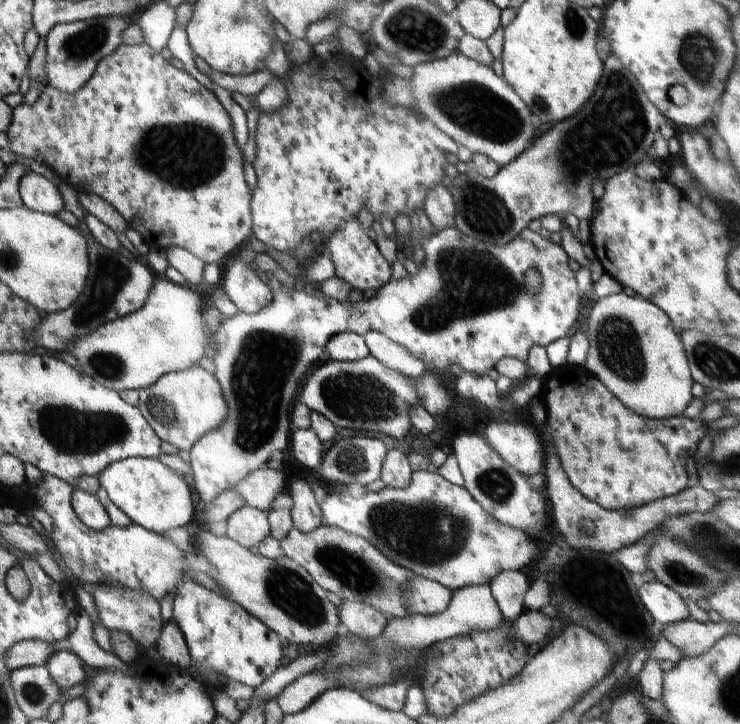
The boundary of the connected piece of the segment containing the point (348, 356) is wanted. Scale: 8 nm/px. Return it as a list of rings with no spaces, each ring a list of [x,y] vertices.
[[[346,331],[332,336],[326,344],[331,360],[346,362],[358,361],[370,355],[363,336]]]

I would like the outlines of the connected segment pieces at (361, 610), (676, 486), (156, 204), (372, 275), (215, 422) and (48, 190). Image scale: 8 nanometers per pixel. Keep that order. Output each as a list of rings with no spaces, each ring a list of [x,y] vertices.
[[[342,600],[336,610],[343,629],[349,629],[360,640],[375,640],[382,636],[388,622],[384,615],[365,603]]]
[[[567,364],[550,373],[542,384],[539,398],[548,414],[548,420],[539,430],[541,436],[554,446],[554,454],[558,456],[570,485],[588,500],[608,511],[630,510],[675,496],[687,488],[688,450],[696,448],[708,429],[700,419],[689,420],[682,415],[664,419],[644,418],[624,406],[585,369]]]
[[[121,45],[117,51],[102,58],[98,63],[94,75],[83,88],[73,94],[61,94],[50,84],[32,106],[25,103],[12,109],[12,120],[6,135],[9,140],[10,151],[26,160],[34,159],[40,155],[43,164],[54,170],[60,179],[74,188],[76,193],[93,193],[106,200],[123,218],[127,227],[146,236],[148,230],[154,238],[154,245],[160,249],[179,247],[188,250],[196,258],[206,263],[222,263],[231,255],[235,255],[247,242],[252,233],[252,212],[250,211],[251,191],[248,189],[244,175],[243,149],[236,144],[232,120],[216,99],[216,96],[204,88],[184,70],[175,68],[170,62],[164,60],[160,52],[156,52],[149,45]]]
[[[357,217],[346,220],[343,226],[340,226],[340,230],[336,230],[330,238],[327,238],[323,247],[336,268],[336,278],[346,282],[352,291],[360,290],[362,293],[367,290],[378,291],[392,279],[390,264],[382,256],[372,234],[364,231]]]
[[[196,364],[188,370],[168,372],[160,376],[152,386],[138,390],[138,411],[144,416],[148,425],[160,438],[178,450],[190,451],[190,448],[210,430],[222,426],[226,418],[226,404],[220,384],[210,372]]]
[[[34,170],[21,179],[19,194],[23,206],[38,213],[56,216],[65,208],[59,188],[54,186],[48,178],[35,173]]]

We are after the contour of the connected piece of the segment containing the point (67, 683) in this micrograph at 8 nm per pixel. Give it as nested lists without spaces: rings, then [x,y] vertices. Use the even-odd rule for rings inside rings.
[[[69,651],[53,653],[44,664],[48,674],[54,678],[56,686],[63,692],[71,686],[84,682],[87,674],[82,666],[84,666],[82,660]]]

